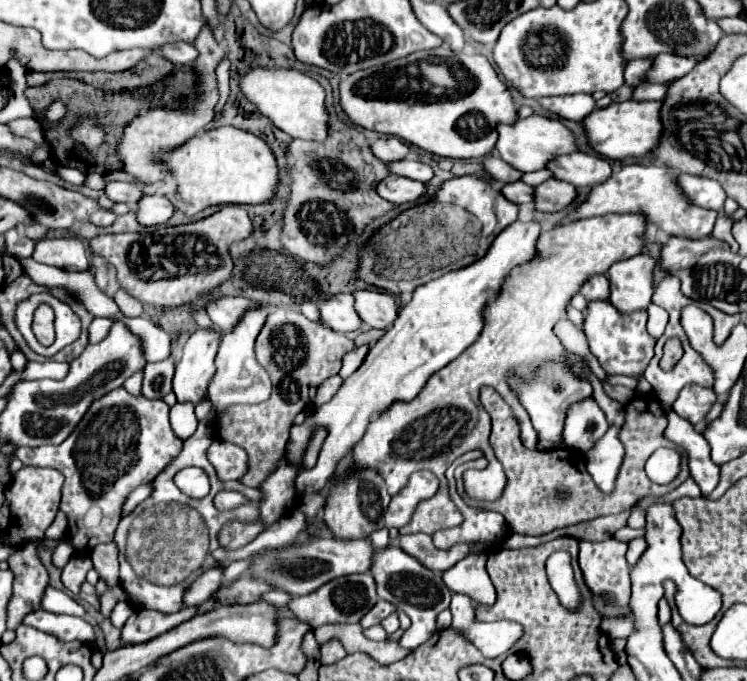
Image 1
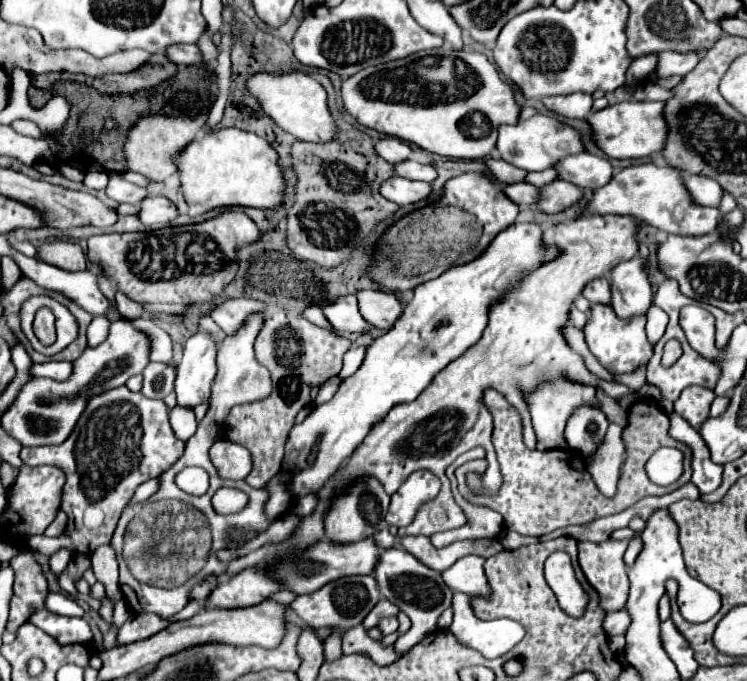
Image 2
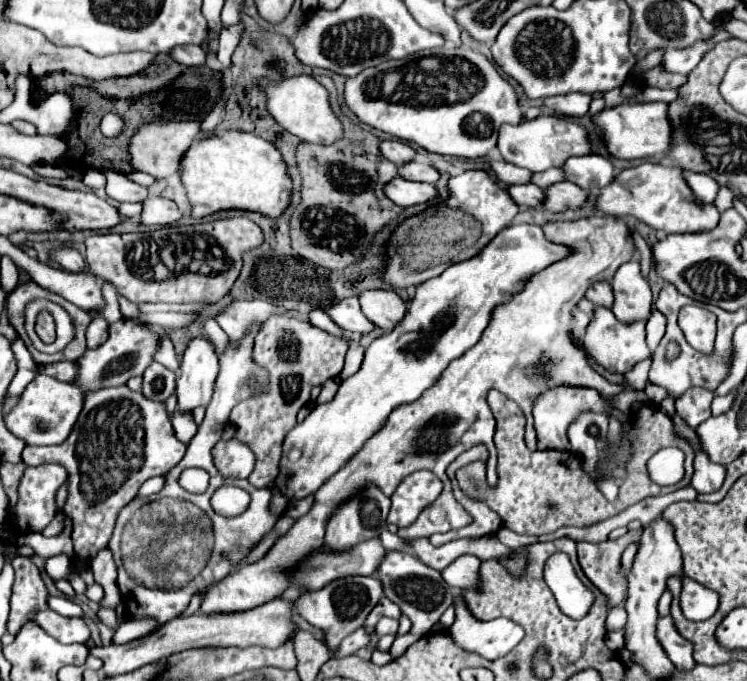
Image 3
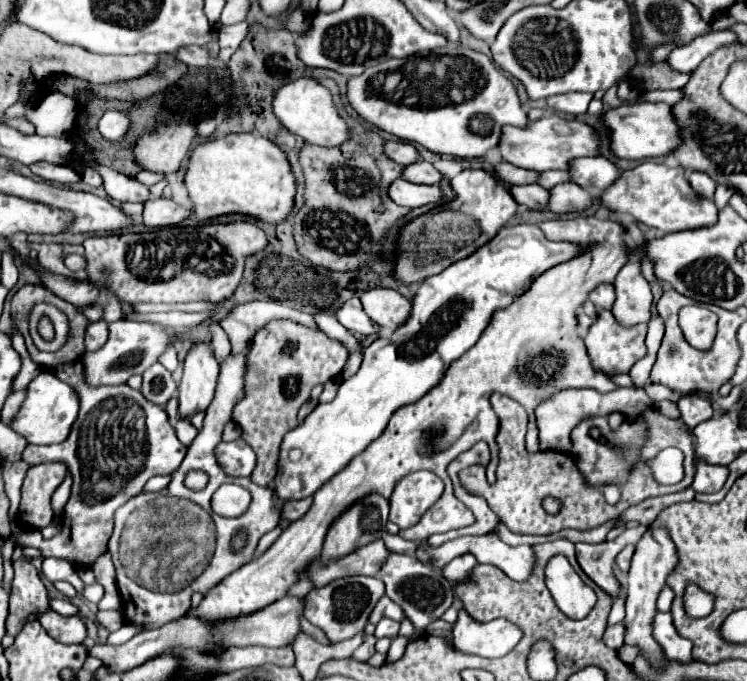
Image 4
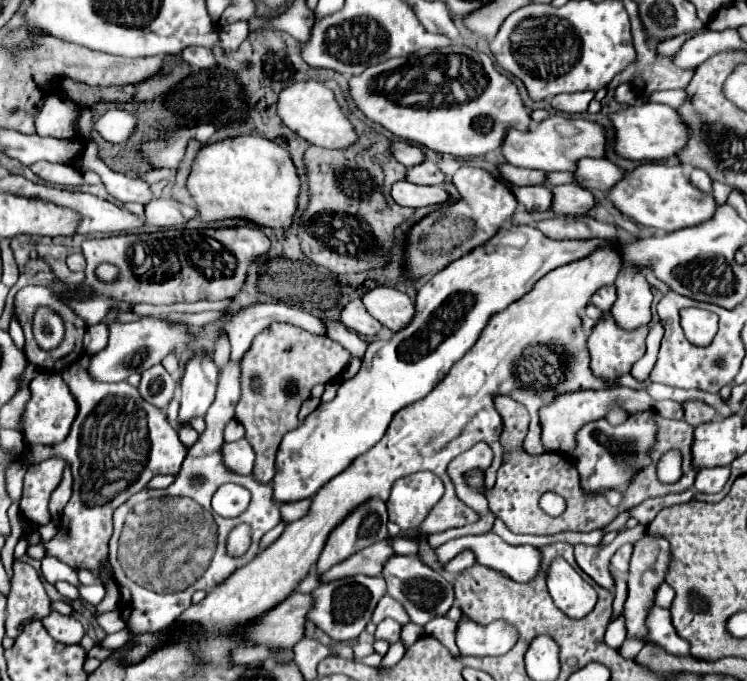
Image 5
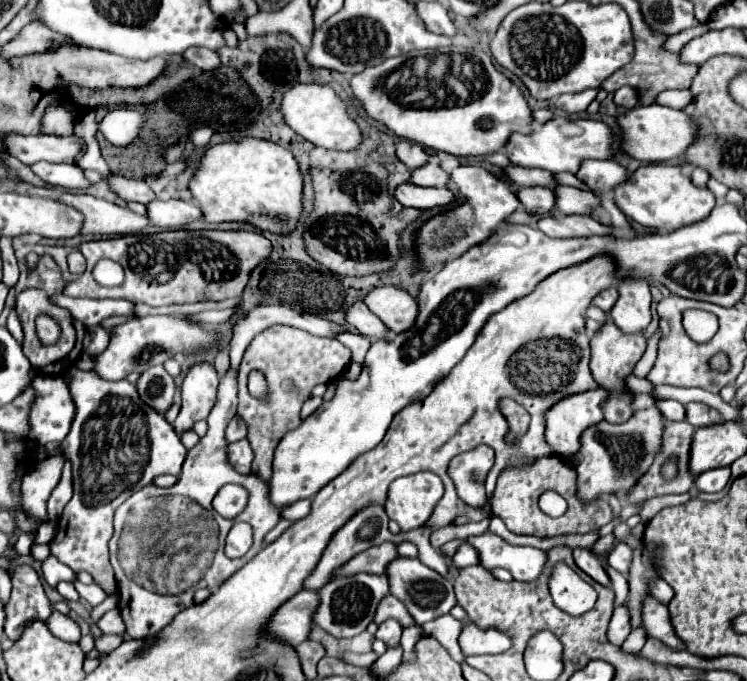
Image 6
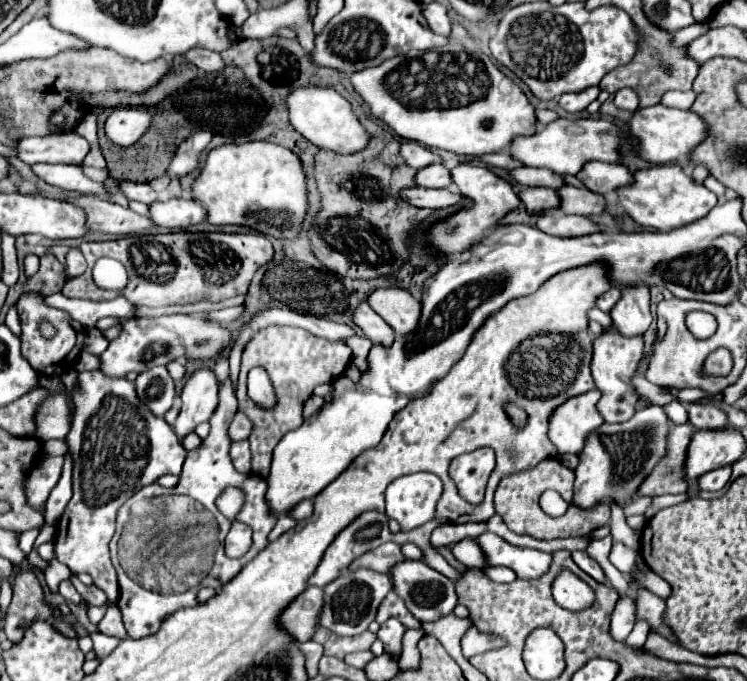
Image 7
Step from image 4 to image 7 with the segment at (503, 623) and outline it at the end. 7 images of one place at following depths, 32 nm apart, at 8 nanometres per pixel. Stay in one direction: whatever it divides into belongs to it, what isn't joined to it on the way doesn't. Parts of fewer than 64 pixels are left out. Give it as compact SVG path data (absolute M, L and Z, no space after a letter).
M470 628L462 638L462 654L464 658L472 658L488 652L488 648L500 648L500 644L504 644L504 640L496 640L496 636L484 636L476 628Z

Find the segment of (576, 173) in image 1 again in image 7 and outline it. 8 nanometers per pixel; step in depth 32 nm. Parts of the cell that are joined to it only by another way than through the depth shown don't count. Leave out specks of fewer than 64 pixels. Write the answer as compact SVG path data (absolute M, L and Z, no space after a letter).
M588 162L578 174L576 178L592 192L598 194L608 194L614 192L616 188L622 186L630 186L632 174L626 166L622 164L608 164L608 162Z

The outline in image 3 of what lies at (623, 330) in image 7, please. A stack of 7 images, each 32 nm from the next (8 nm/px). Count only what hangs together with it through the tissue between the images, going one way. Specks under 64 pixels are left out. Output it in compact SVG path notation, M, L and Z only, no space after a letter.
M630 260L622 264L612 280L614 286L614 316L624 322L632 324L638 320L648 320L652 310L652 292L648 280L640 272L640 262Z

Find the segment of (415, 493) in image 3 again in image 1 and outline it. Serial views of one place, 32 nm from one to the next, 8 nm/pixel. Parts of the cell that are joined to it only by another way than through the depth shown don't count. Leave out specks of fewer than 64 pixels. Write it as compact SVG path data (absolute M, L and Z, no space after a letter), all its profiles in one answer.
M416 472L410 476L408 484L392 496L392 502L388 506L388 512L384 514L388 528L402 528L410 522L416 506L422 500L432 498L438 492L438 478L432 472Z

